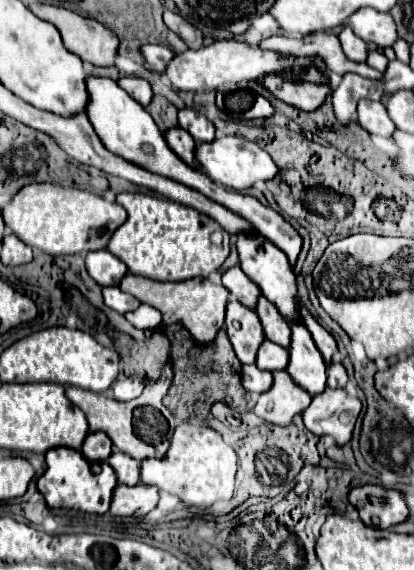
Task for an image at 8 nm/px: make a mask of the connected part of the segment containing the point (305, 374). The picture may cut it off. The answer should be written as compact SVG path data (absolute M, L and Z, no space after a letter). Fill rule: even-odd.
M290 322L292 342L290 342L290 364L286 372L294 378L296 384L306 388L312 396L326 388L326 362L318 352L310 332L300 322Z

